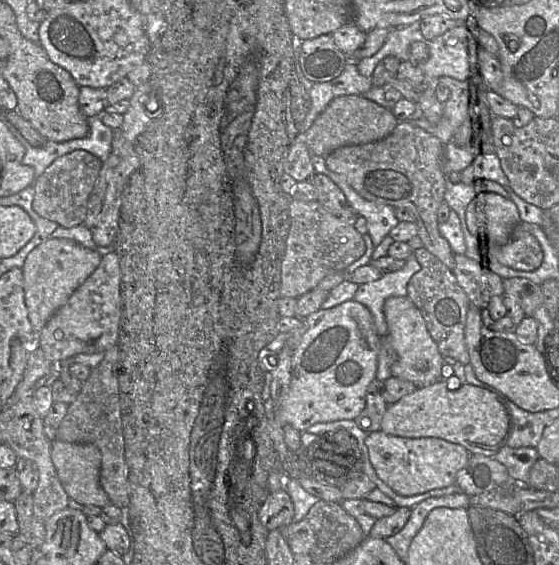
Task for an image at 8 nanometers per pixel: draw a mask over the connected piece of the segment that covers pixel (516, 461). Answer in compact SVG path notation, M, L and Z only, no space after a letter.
M504 446L494 456L494 459L507 468L510 480L523 486L528 485L530 470L539 458L538 451L533 447Z

